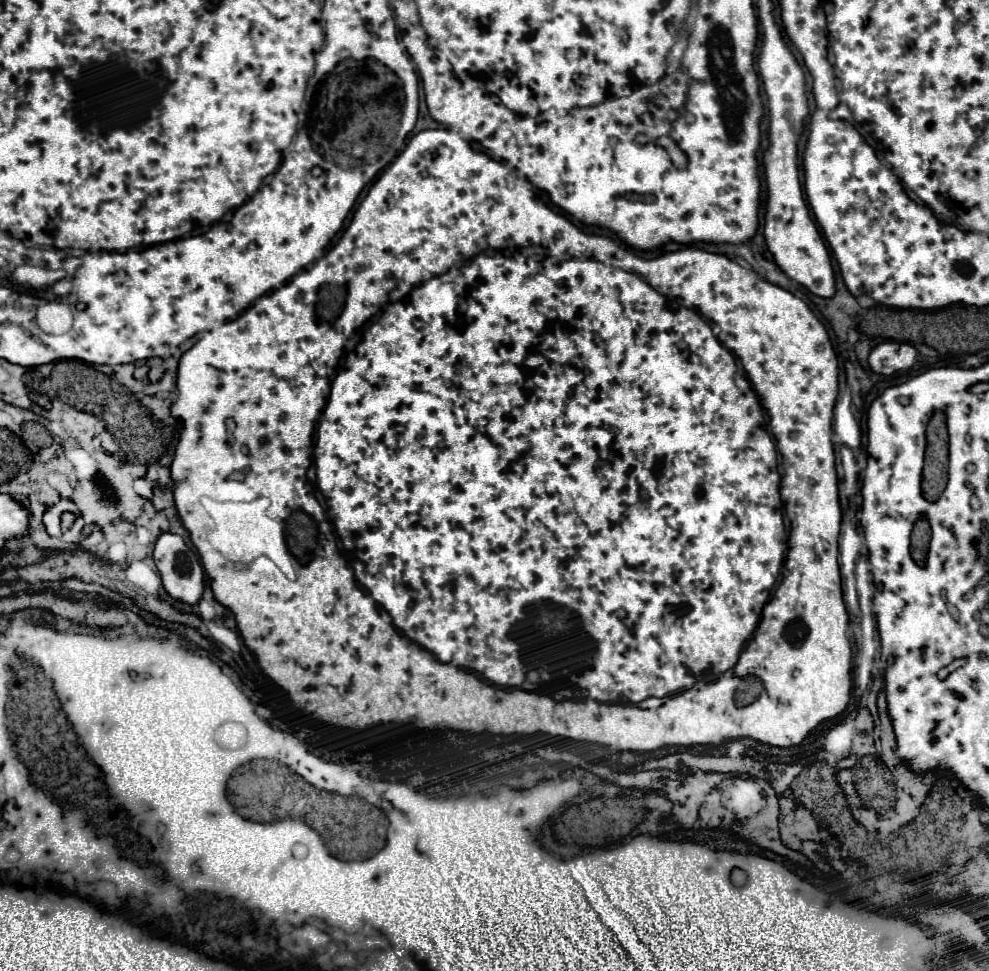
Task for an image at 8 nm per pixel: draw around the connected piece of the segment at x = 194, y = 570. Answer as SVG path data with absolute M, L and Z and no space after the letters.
M163 533L153 551L153 561L159 569L163 589L177 601L195 605L205 589L203 567L197 553L187 549L183 539L173 533Z

